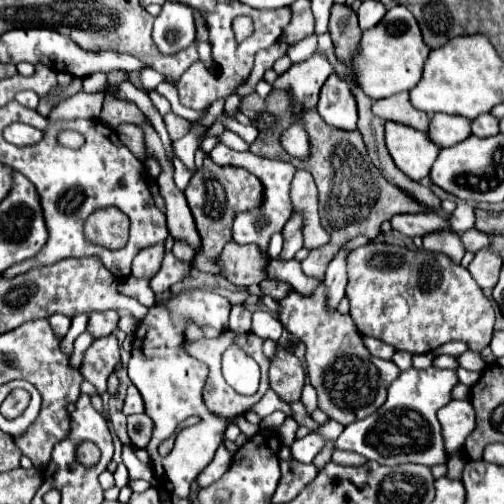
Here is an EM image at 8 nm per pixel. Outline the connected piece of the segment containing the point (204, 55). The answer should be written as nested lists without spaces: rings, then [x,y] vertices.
[[[198,40],[198,54],[199,59],[204,61],[206,67],[210,69],[210,71],[216,69],[216,67],[213,67],[216,66],[216,64],[212,61],[210,44]]]

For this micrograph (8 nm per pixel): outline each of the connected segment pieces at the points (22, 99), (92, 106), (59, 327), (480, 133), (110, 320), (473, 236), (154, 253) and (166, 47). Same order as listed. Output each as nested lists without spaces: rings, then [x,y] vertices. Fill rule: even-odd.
[[[22,91],[22,93],[18,93],[16,101],[20,105],[24,105],[24,107],[32,107],[32,109],[38,107],[38,95],[34,91]]]
[[[82,90],[53,108],[48,119],[52,123],[75,118],[95,119],[99,118],[101,110],[101,101],[95,100],[95,93],[89,94]]]
[[[52,315],[50,319],[50,325],[52,325],[52,331],[58,335],[58,337],[64,337],[66,333],[68,333],[68,329],[70,329],[70,317],[66,317],[66,315]]]
[[[486,113],[482,117],[476,117],[470,127],[472,127],[472,135],[476,135],[476,137],[490,137],[490,135],[498,133],[498,119],[492,117],[490,113]]]
[[[104,311],[104,313],[90,313],[88,315],[88,333],[92,337],[102,337],[102,335],[110,335],[116,325],[118,325],[118,313],[114,311]]]
[[[470,229],[470,231],[462,233],[460,239],[462,239],[466,251],[472,251],[472,253],[478,253],[480,249],[484,249],[484,247],[490,245],[490,235],[480,233],[478,229]]]
[[[162,243],[142,249],[142,253],[138,253],[134,257],[134,265],[132,265],[134,277],[150,279],[154,273],[158,273],[162,259],[164,259],[164,245]]]
[[[166,1],[154,19],[154,43],[160,53],[174,55],[194,41],[194,11],[182,3]]]

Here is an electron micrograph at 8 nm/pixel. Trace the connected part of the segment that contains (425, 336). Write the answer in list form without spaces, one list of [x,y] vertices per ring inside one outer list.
[[[368,243],[348,253],[346,269],[346,297],[350,301],[350,315],[360,333],[376,337],[392,345],[396,351],[408,351],[412,355],[430,353],[448,341],[464,341],[468,349],[476,353],[480,353],[490,343],[494,329],[494,309],[484,297],[482,289],[470,277],[468,269],[456,265],[446,255],[424,249],[410,251],[406,247],[388,243]]]

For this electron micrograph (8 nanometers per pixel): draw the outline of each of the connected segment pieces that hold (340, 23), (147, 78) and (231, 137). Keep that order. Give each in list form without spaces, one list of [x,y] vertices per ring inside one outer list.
[[[334,3],[328,23],[328,33],[332,35],[332,41],[340,57],[346,57],[346,53],[354,53],[354,45],[358,45],[358,37],[362,33],[362,29],[358,27],[356,13],[348,5]]]
[[[145,68],[141,71],[140,81],[144,89],[152,91],[155,90],[161,82],[167,82],[168,78],[160,75],[153,69]]]
[[[224,131],[224,133],[220,135],[220,141],[222,141],[224,145],[232,147],[234,151],[248,151],[248,143],[246,143],[240,135],[236,135],[236,133],[232,133],[232,131]]]

